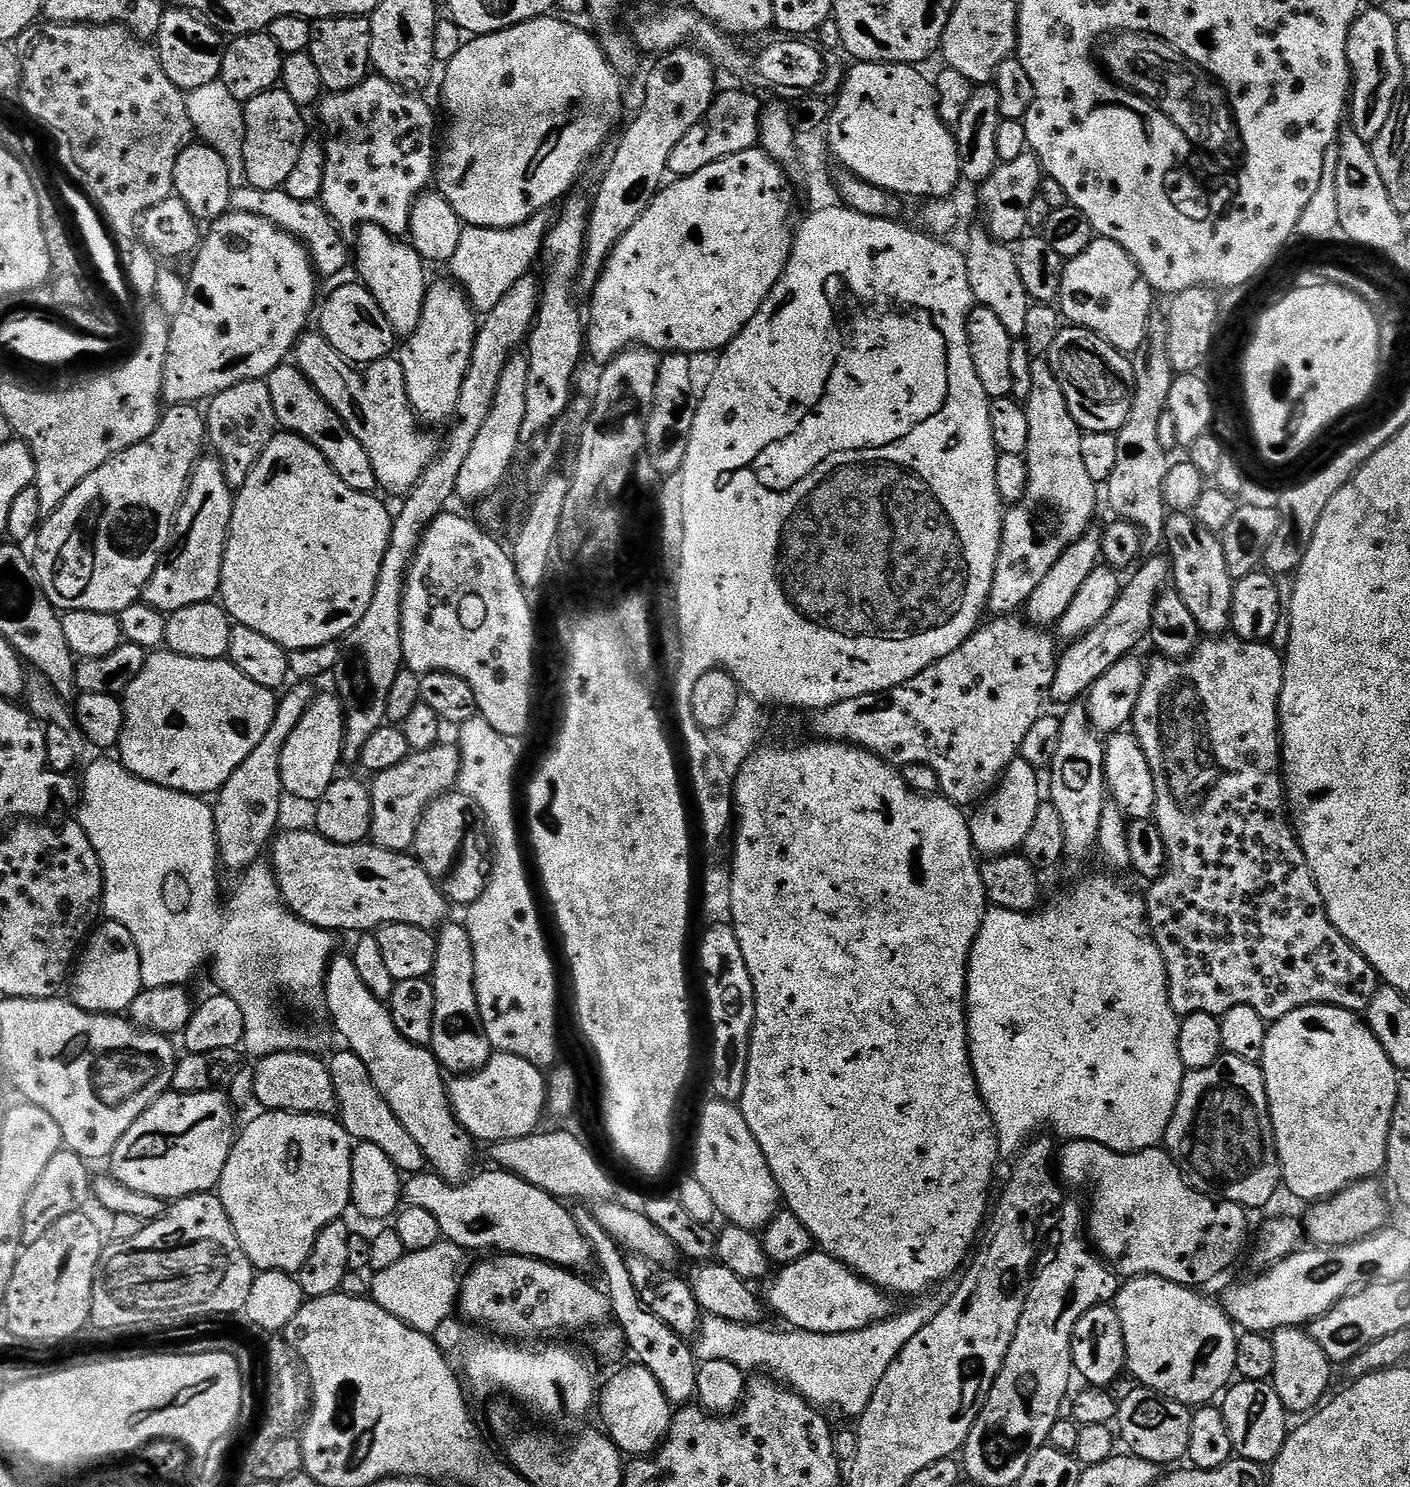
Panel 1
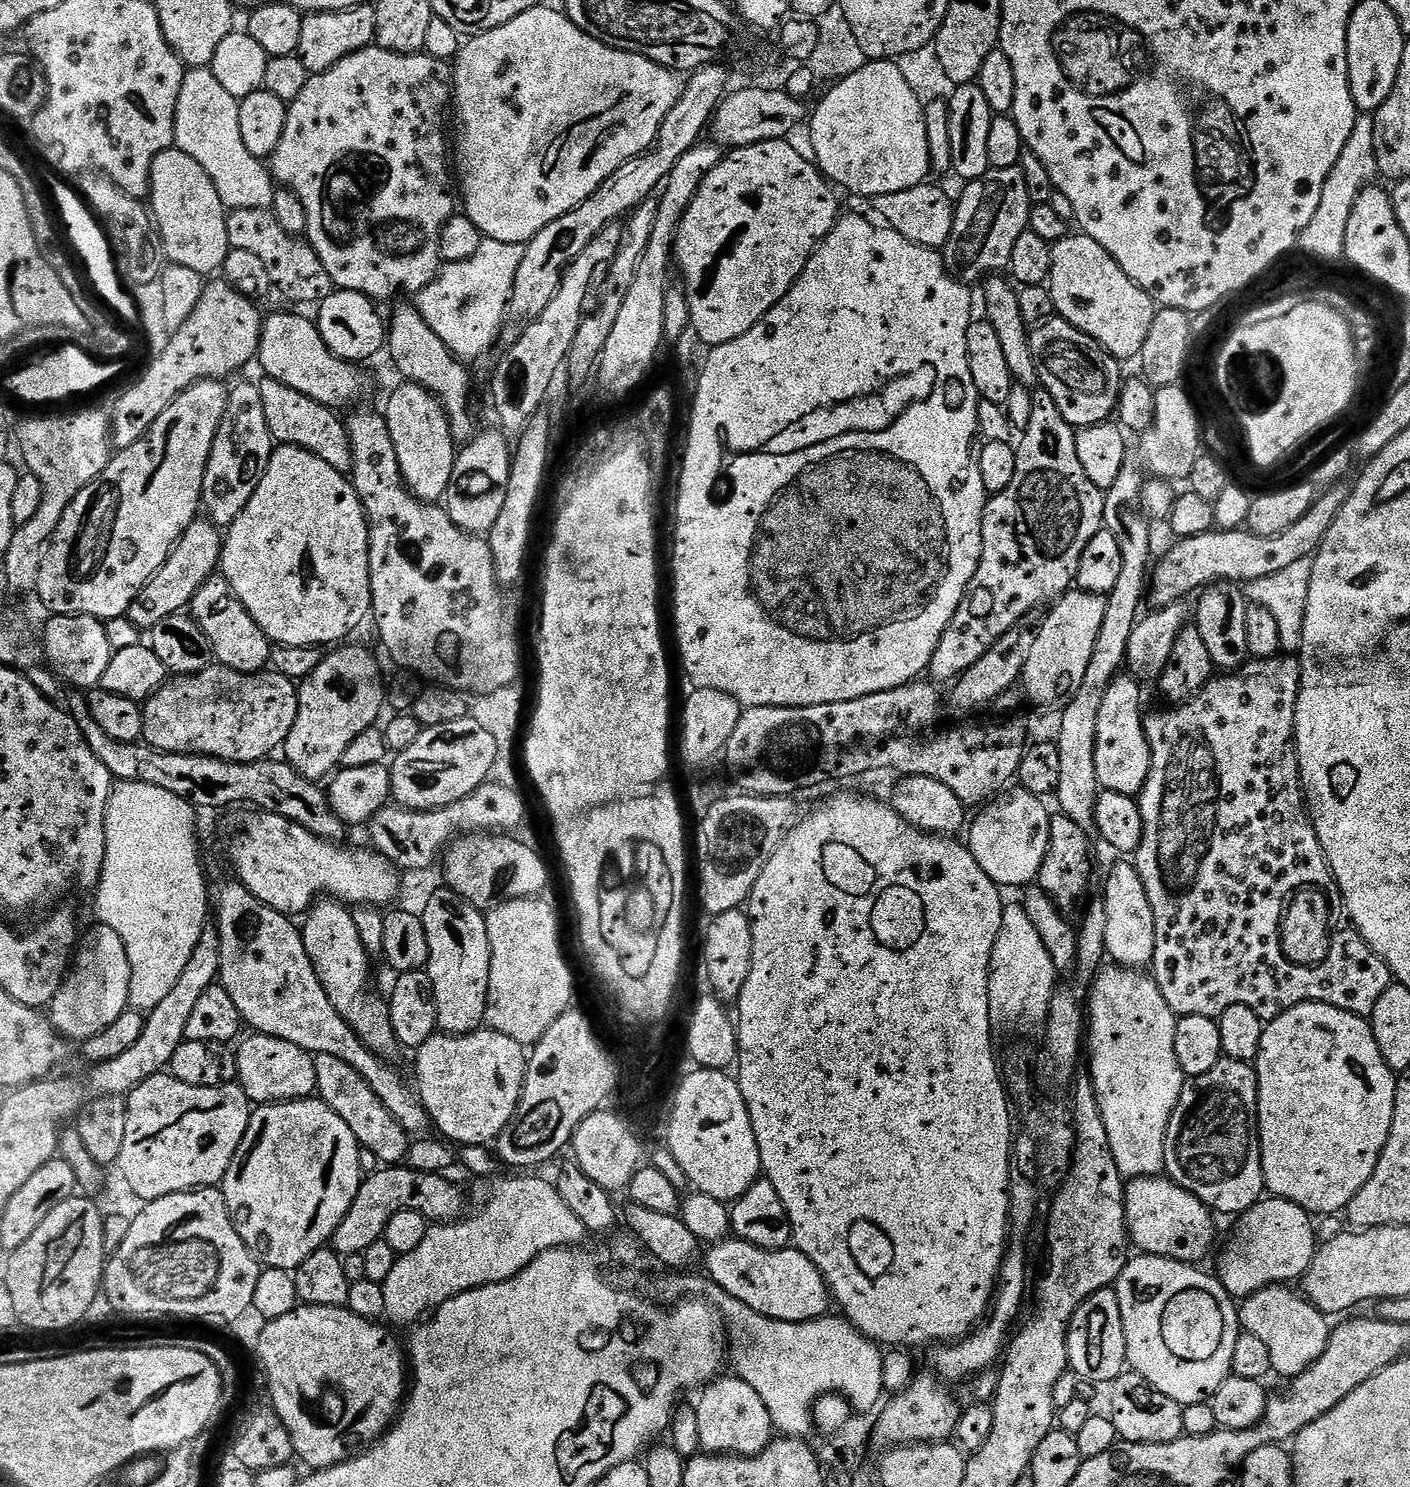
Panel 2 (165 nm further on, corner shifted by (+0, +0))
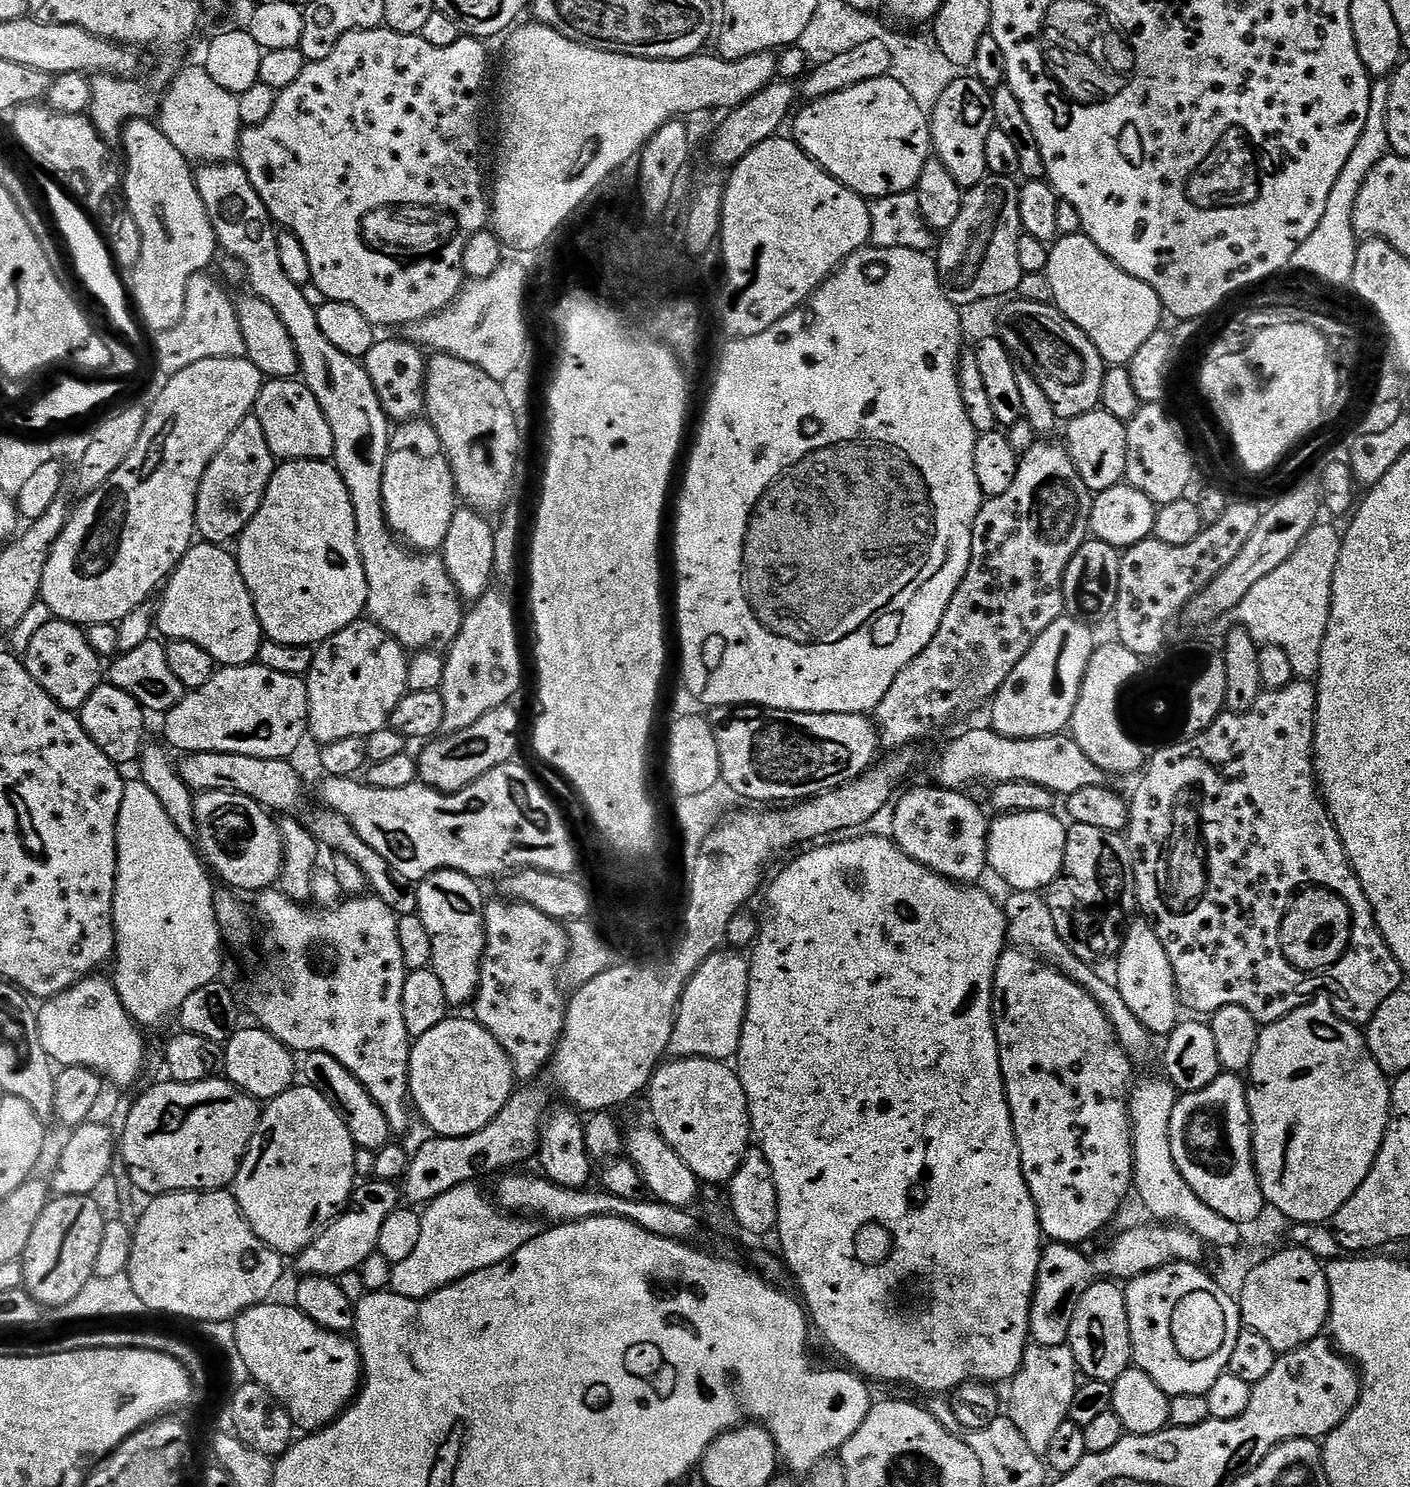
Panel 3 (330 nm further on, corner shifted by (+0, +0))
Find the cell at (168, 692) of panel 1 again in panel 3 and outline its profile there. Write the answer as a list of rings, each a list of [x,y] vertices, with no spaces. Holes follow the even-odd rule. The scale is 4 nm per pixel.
[[[258,662],[233,668],[220,666],[206,686],[185,691],[182,702],[170,709],[163,720],[163,739],[180,754],[229,752],[267,760],[286,760],[295,757],[300,743],[308,736],[308,685],[299,676],[266,670],[266,666]]]

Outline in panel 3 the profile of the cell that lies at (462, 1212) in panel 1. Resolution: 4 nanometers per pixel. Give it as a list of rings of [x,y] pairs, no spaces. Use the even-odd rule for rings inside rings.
[[[369,1179],[367,1182],[361,1183],[359,1187],[352,1193],[351,1201],[347,1208],[324,1229],[324,1232],[310,1246],[306,1246],[306,1250],[302,1250],[300,1255],[295,1257],[294,1264],[300,1271],[301,1277],[306,1276],[331,1276],[339,1278],[347,1272],[355,1272],[362,1266],[362,1262],[366,1262],[368,1252],[364,1244],[371,1245],[378,1238],[378,1230],[382,1230],[382,1222],[386,1222],[386,1218],[390,1218],[390,1214],[394,1214],[396,1208],[401,1207],[402,1192],[393,1181]]]

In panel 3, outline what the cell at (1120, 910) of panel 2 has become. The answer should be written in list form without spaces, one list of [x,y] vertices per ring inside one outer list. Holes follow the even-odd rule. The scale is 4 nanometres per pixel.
[[[1136,918],[1127,925],[1120,955],[1114,960],[1114,983],[1121,992],[1123,1001],[1144,1029],[1153,1037],[1164,1038],[1181,1023],[1182,1005],[1174,982],[1174,970],[1170,970],[1170,958],[1166,958],[1166,950],[1158,938],[1155,927],[1147,919],[1144,920]]]

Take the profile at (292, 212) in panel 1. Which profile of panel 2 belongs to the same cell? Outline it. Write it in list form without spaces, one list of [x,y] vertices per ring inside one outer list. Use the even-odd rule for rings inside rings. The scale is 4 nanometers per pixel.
[[[233,209],[227,218],[227,238],[231,249],[247,250],[259,257],[268,271],[273,289],[296,304],[314,306],[335,291],[335,284],[312,245],[282,230],[271,209]]]

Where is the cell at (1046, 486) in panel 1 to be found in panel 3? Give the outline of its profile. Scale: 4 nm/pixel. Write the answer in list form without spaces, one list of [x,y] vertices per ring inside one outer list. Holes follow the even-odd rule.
[[[1037,442],[1029,452],[1020,456],[1018,474],[1010,490],[1001,496],[985,499],[978,518],[972,527],[972,553],[966,578],[958,586],[946,614],[942,614],[942,626],[938,634],[894,678],[894,686],[886,690],[886,698],[876,707],[874,723],[879,729],[880,742],[885,749],[899,750],[916,742],[919,736],[931,728],[940,728],[947,720],[963,714],[967,708],[976,708],[980,703],[991,701],[996,691],[1010,678],[1010,670],[1026,658],[1026,650],[1058,619],[1064,611],[1064,575],[1070,558],[1089,539],[1090,510],[1094,494],[1078,478],[1074,462],[1063,443]]]

